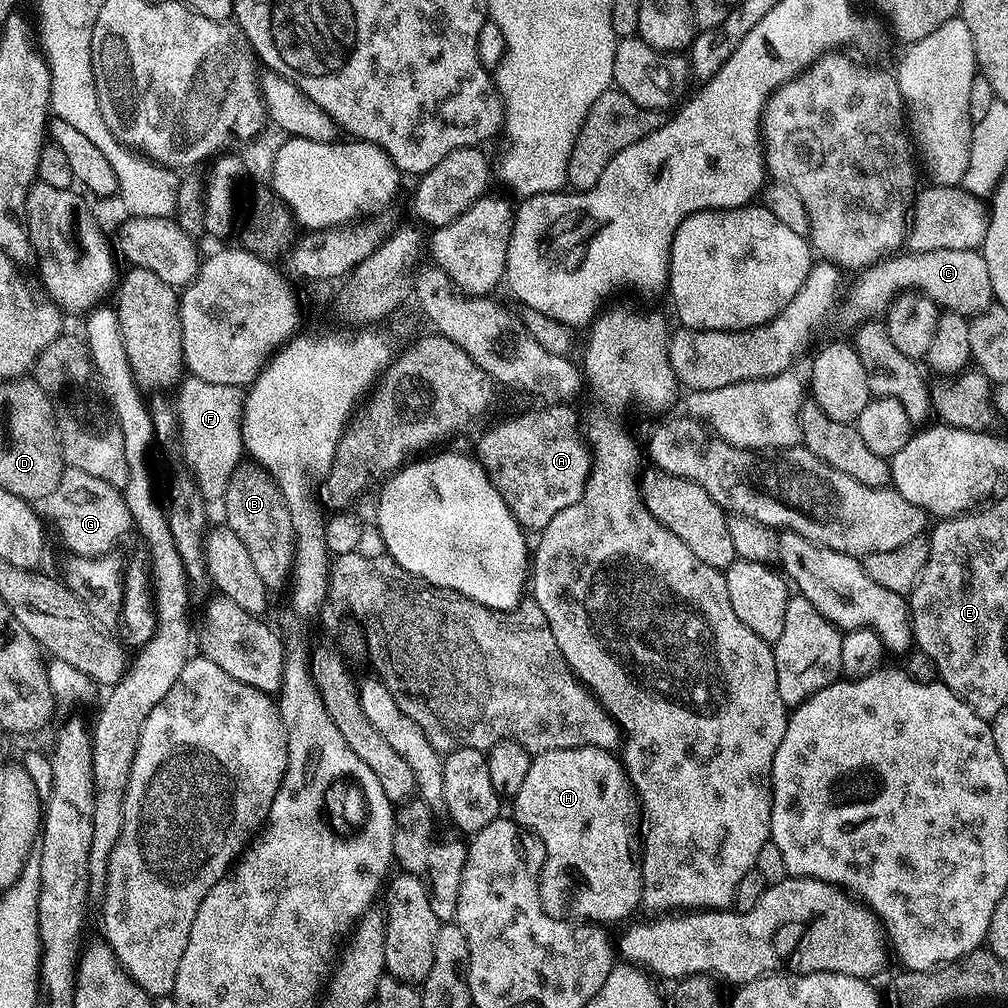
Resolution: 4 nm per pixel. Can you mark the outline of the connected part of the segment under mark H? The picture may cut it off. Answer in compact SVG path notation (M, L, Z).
M571 748L570 750L546 750L533 755L532 765L522 782L522 790L514 797L516 813L514 819L521 829L533 832L538 839L544 843L548 854L547 868L552 872L565 872L568 876L550 876L546 881L542 880L540 885L541 893L552 895L556 904L561 904L569 917L577 916L580 920L592 920L588 922L604 922L600 920L624 920L627 921L632 911L642 904L642 874L640 873L640 852L638 851L638 837L640 835L640 805L636 799L636 793L632 790L632 783L624 773L624 767L619 759L612 757L613 753L607 748Z

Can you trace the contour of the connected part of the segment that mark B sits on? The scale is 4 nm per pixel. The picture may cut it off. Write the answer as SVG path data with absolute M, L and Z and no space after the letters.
M255 462L241 463L231 478L222 501L226 527L234 530L242 538L242 546L250 554L258 578L268 588L269 593L276 594L279 588L287 589L292 579L292 563L296 557L296 539L294 522L290 510L274 482L274 478Z

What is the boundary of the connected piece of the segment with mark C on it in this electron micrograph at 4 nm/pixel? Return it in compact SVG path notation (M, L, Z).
M932 250L901 254L877 260L871 268L863 271L864 278L856 288L856 296L864 300L868 314L883 313L892 303L893 297L903 290L925 292L937 306L969 318L979 316L993 307L990 270L986 270L986 260L981 251Z

